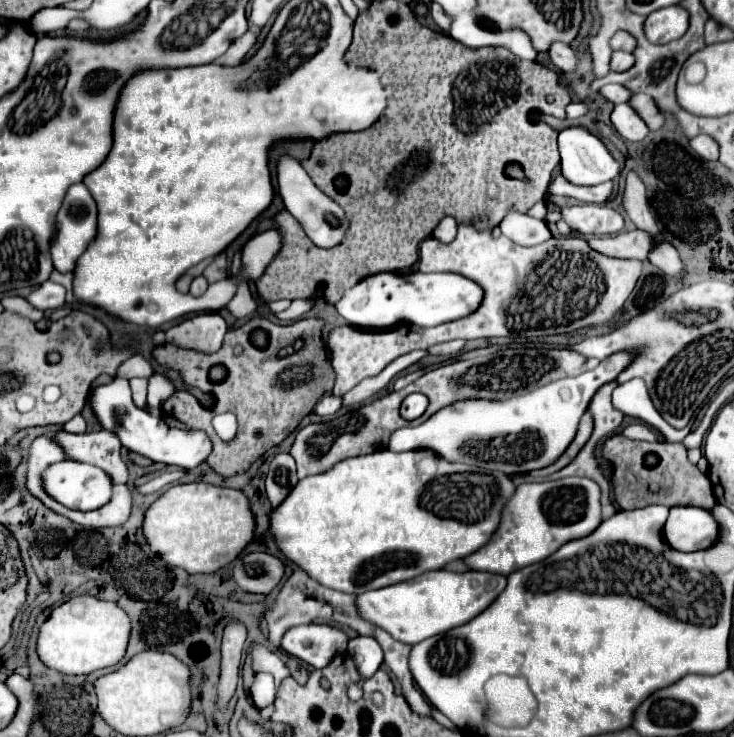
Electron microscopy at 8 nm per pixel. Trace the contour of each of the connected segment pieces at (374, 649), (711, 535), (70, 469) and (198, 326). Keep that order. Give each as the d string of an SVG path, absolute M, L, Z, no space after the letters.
M361 635L353 637L349 641L349 649L347 651L355 659L355 665L361 671L363 677L371 677L381 665L383 649L373 637L361 637Z
M673 507L663 527L665 541L677 551L701 551L717 541L717 521L705 509Z
M71 459L51 465L43 473L43 481L45 481L45 489L51 497L55 497L59 503L63 503L71 509L79 509L79 511L91 511L91 509L103 507L105 503L109 503L111 489L113 489L113 479L103 469L87 465L87 463L77 463Z
M208 312L186 319L167 330L165 341L181 349L215 353L221 347L225 333L225 319L218 312Z

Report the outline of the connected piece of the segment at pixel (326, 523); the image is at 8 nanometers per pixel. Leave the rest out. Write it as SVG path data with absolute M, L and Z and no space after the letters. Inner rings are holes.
M385 449L345 459L327 473L301 479L289 497L269 515L269 529L285 557L293 559L315 581L329 589L355 587L339 591L359 595L419 577L427 571L443 569L447 563L475 553L491 541L497 525L501 523L505 503L513 497L513 493L515 483L501 471L489 471L465 463L449 463L443 457L423 449L405 453ZM423 457L433 461L437 467L435 473L419 473L417 465Z

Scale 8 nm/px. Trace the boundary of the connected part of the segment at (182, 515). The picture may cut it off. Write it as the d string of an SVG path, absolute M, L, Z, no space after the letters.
M189 483L171 487L149 507L143 533L151 551L167 565L181 567L187 573L215 573L241 555L253 541L255 527L251 501L243 491L211 483Z

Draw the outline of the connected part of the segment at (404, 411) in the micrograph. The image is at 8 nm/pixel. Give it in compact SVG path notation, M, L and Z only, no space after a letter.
M413 393L413 395L405 397L405 401L403 401L403 405L401 405L401 415L403 415L405 419L417 419L417 417L421 417L421 415L425 413L427 405L429 405L429 401L427 401L425 395Z

